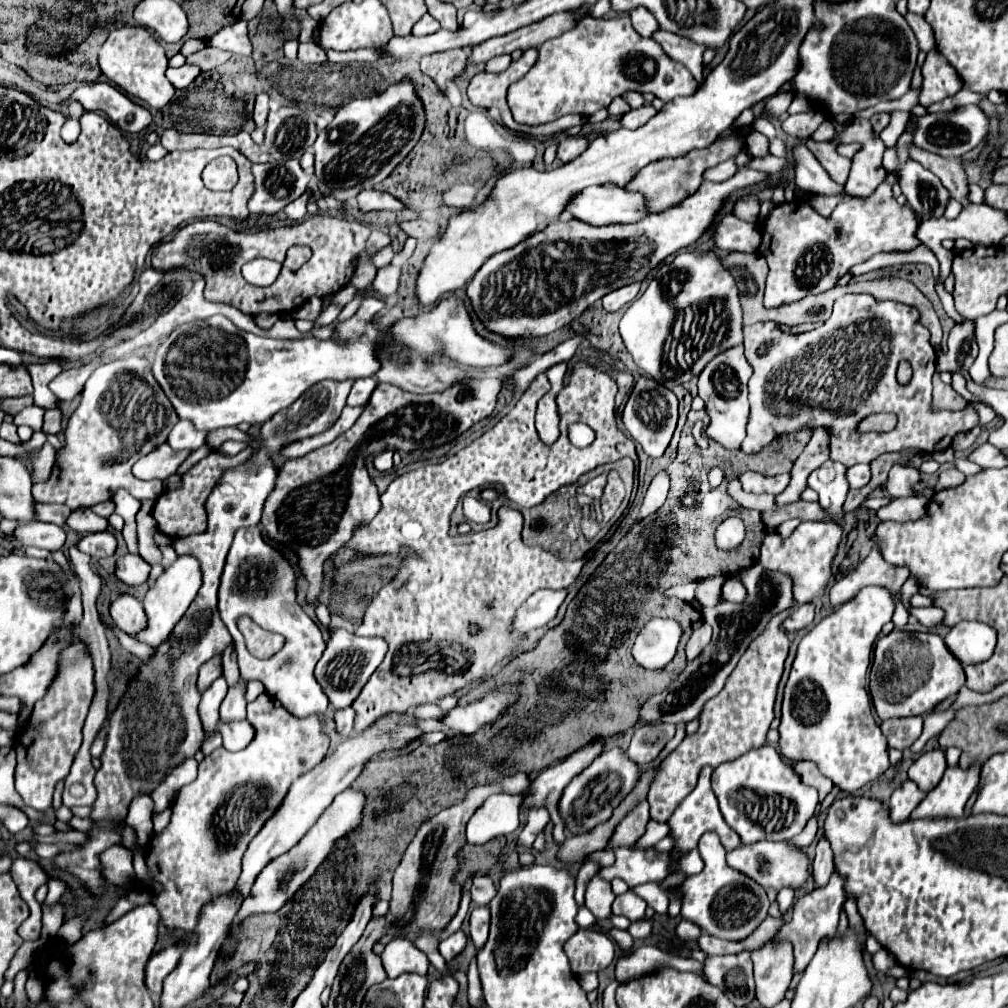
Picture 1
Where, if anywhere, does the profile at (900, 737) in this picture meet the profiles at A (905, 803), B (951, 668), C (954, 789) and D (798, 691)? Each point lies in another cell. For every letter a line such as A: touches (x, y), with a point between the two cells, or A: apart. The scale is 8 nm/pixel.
A: apart
B: touches (900, 716)
C: apart
D: touches (883, 734)

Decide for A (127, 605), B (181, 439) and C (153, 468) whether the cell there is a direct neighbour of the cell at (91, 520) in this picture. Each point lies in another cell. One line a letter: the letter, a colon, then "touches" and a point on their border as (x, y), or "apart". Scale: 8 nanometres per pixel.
A: apart
B: apart
C: apart

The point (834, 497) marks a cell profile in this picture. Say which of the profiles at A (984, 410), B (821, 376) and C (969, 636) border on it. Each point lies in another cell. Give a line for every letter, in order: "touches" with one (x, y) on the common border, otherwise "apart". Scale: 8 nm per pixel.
A: apart
B: touches (838, 462)
C: apart

